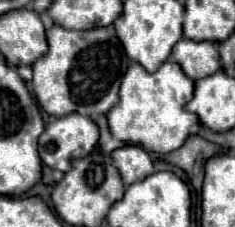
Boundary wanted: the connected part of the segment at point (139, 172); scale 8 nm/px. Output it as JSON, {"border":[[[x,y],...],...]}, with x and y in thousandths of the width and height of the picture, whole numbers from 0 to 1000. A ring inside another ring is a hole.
{"border":[[[523,639],[472,674],[481,727],[506,744],[532,815],[600,797],[651,762],[651,718],[617,656],[583,639]]]}

